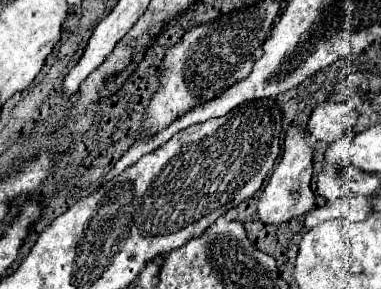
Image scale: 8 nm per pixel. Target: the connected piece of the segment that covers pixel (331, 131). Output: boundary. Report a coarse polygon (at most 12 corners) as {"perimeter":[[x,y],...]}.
{"perimeter":[[326,100],[314,106],[308,128],[318,142],[338,140],[356,124],[350,104]]}

